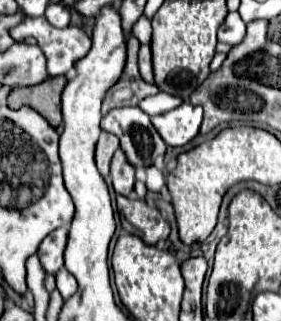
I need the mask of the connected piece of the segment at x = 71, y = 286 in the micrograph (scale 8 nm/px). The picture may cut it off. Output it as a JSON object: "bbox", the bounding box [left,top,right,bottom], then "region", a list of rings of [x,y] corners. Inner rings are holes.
{"bbox":[55,268,77,300],"region":[[[61,268],[57,274],[55,274],[55,280],[57,280],[57,290],[61,292],[63,300],[73,296],[77,292],[77,282],[73,278],[73,274],[69,274],[65,268]]]}

